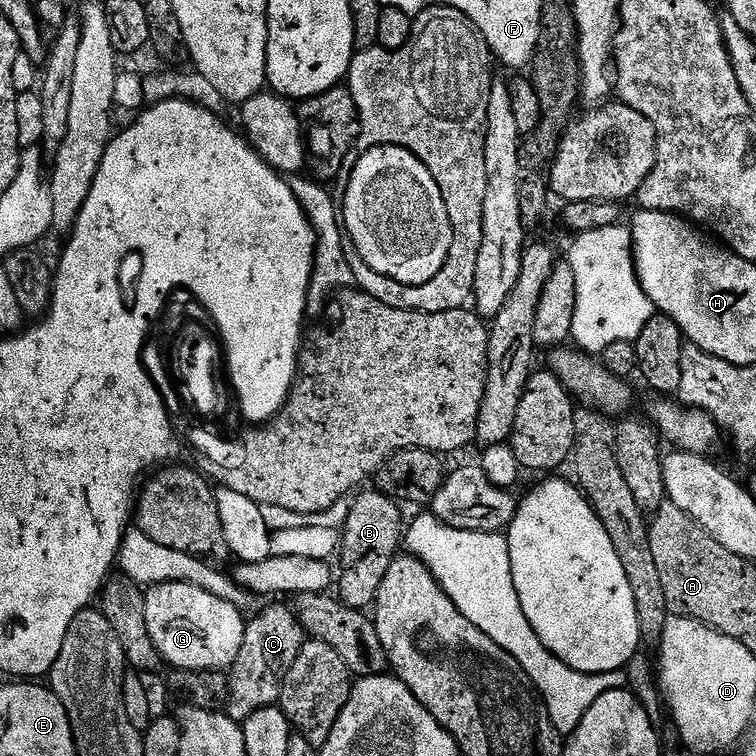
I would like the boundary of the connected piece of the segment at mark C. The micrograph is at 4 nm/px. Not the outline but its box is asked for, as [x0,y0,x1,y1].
[226,602,306,722]

